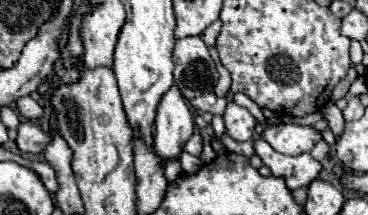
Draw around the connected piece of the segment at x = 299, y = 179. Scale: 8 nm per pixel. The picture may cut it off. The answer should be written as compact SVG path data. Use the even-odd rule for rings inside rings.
M254 139L254 149L256 149L256 155L262 159L262 163L270 167L272 175L282 177L286 181L288 189L306 187L312 179L320 175L322 165L310 153L302 153L296 157L282 155L274 151L266 141L260 141L260 139Z

